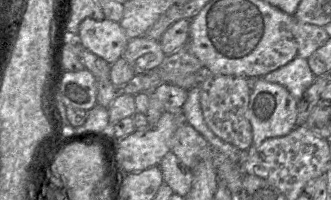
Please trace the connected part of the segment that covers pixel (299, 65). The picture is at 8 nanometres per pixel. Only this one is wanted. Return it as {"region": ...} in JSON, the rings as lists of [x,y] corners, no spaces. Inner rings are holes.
{"region":[[[299,56],[261,78],[285,87],[297,102],[315,81],[315,75],[310,70],[307,60]]]}

